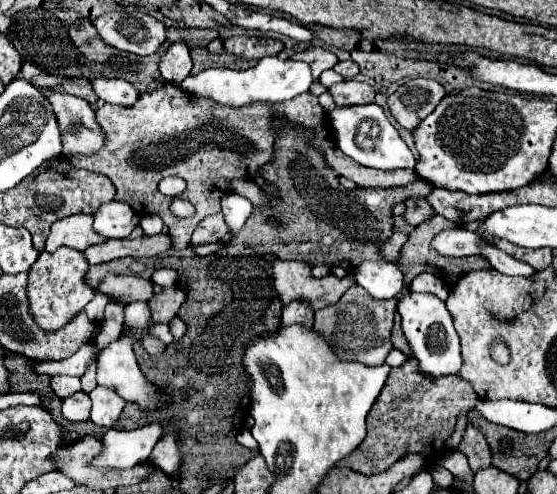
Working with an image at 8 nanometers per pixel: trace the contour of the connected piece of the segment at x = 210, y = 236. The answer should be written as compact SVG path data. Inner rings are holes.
M211 215L207 219L203 219L203 223L199 223L199 227L195 229L193 237L191 237L191 245L203 245L203 243L217 243L221 239L225 239L227 235L227 225L223 223L223 215Z

